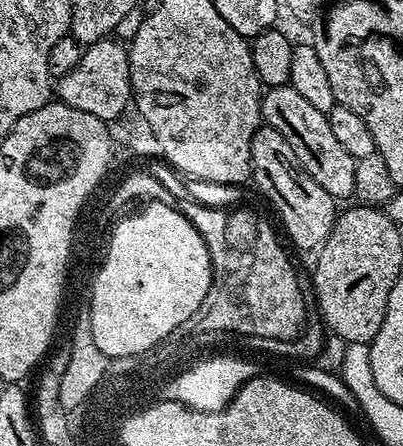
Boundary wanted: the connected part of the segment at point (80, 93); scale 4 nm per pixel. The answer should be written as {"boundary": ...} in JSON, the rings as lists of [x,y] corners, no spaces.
{"boundary":[[[107,37],[89,44],[80,57],[80,65],[72,73],[64,73],[56,79],[57,102],[72,109],[81,109],[107,121],[118,119],[132,103],[130,90],[130,52],[125,42]]]}

